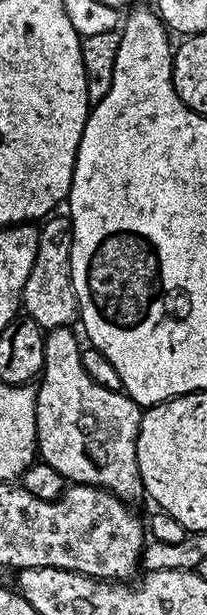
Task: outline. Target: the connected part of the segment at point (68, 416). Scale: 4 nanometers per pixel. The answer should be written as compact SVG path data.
M72 327L54 328L45 334L45 365L41 368L37 389L37 451L44 463L74 484L94 484L105 488L120 500L134 502L145 496L143 478L137 461L137 435L141 429L142 407L124 391L107 390L91 382L91 374L83 370L82 341L77 341Z

